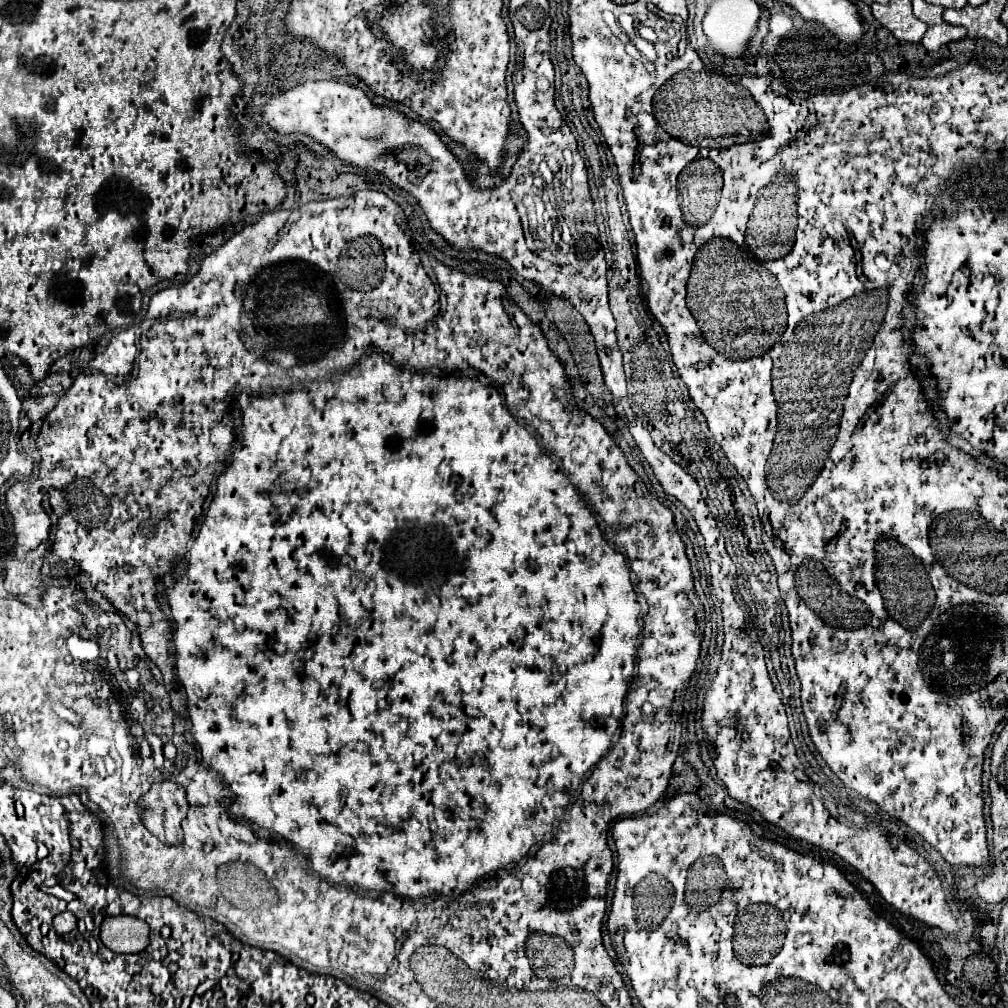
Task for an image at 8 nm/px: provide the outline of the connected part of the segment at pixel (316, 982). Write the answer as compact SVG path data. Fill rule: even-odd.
M322 975L312 977L312 993L314 993L316 997L322 997L324 993L328 993L328 983L330 983L328 977L322 977Z

